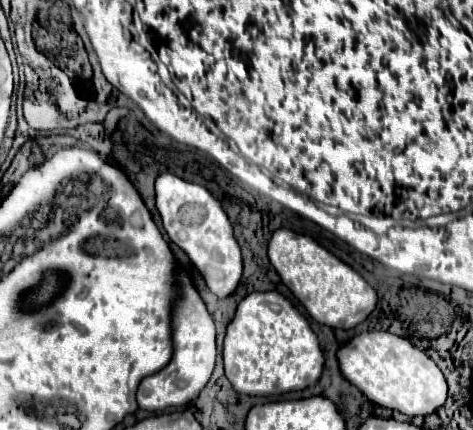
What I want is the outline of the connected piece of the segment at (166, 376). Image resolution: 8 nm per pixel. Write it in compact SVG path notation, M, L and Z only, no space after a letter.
M179 270L179 280L177 288L181 290L181 298L177 300L177 306L173 310L173 358L171 362L159 370L157 374L151 374L141 380L139 390L137 390L137 402L141 410L149 412L161 412L171 406L185 406L193 402L203 386L209 382L211 372L215 368L215 358L217 358L217 348L215 348L215 324L199 296L199 292L193 288L189 276L185 270Z

